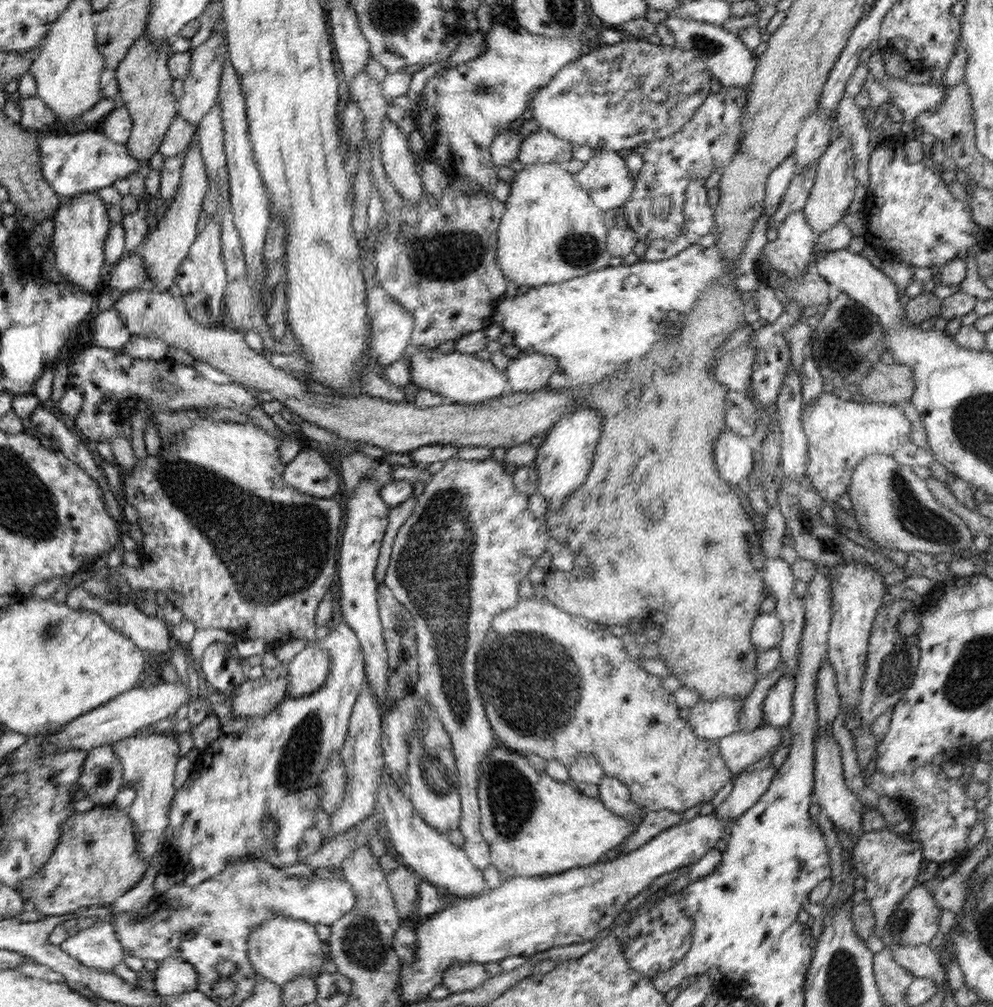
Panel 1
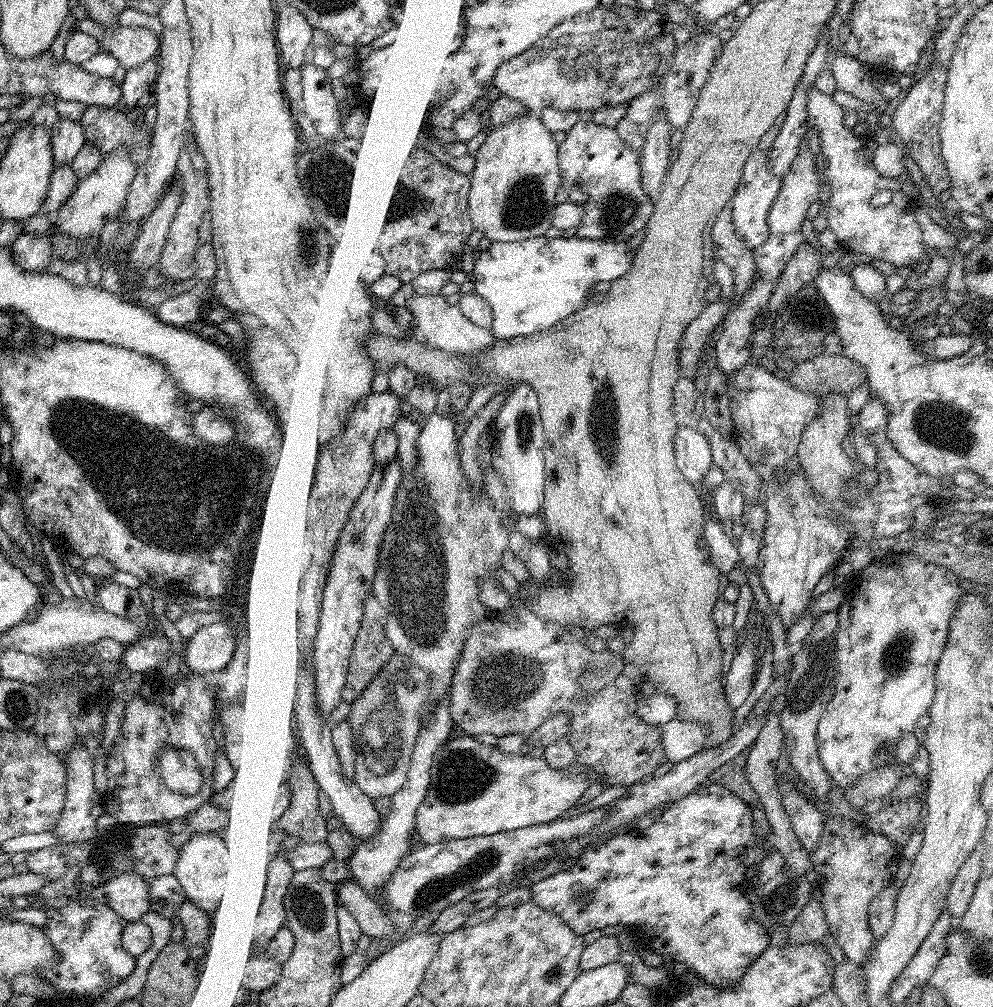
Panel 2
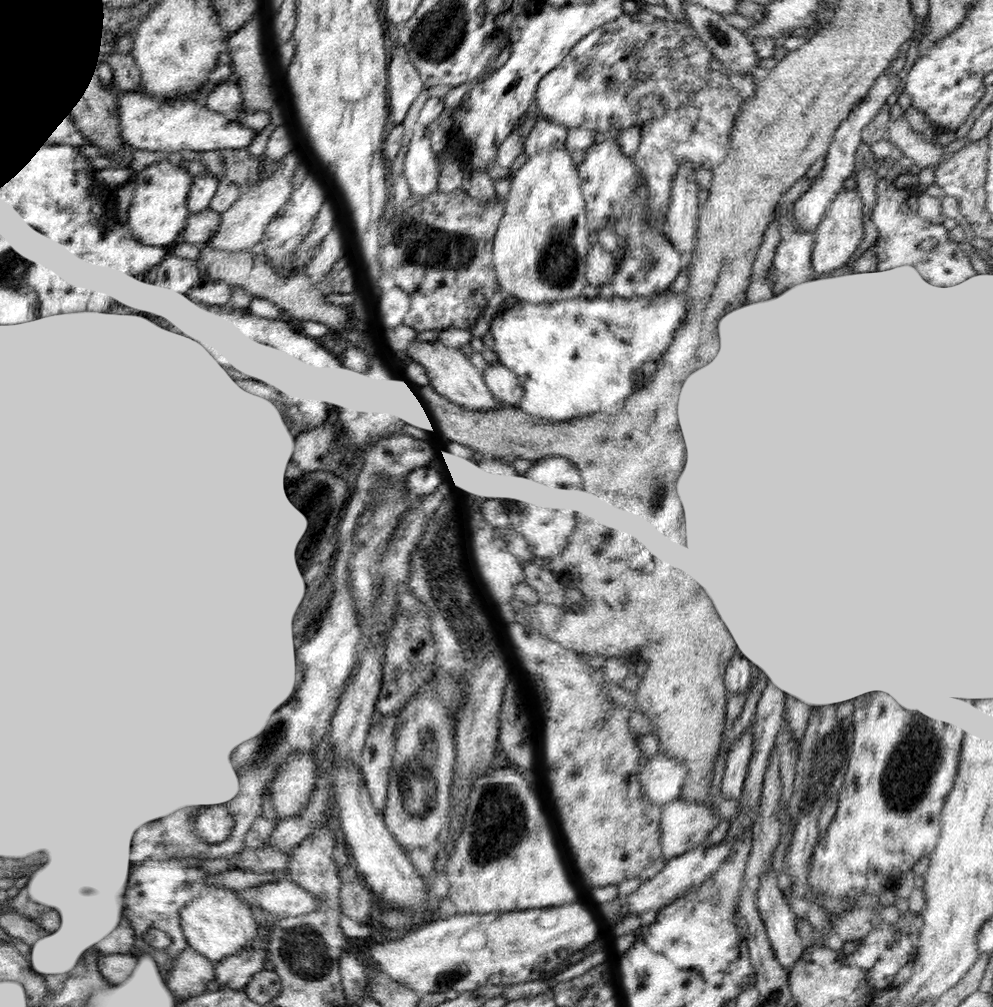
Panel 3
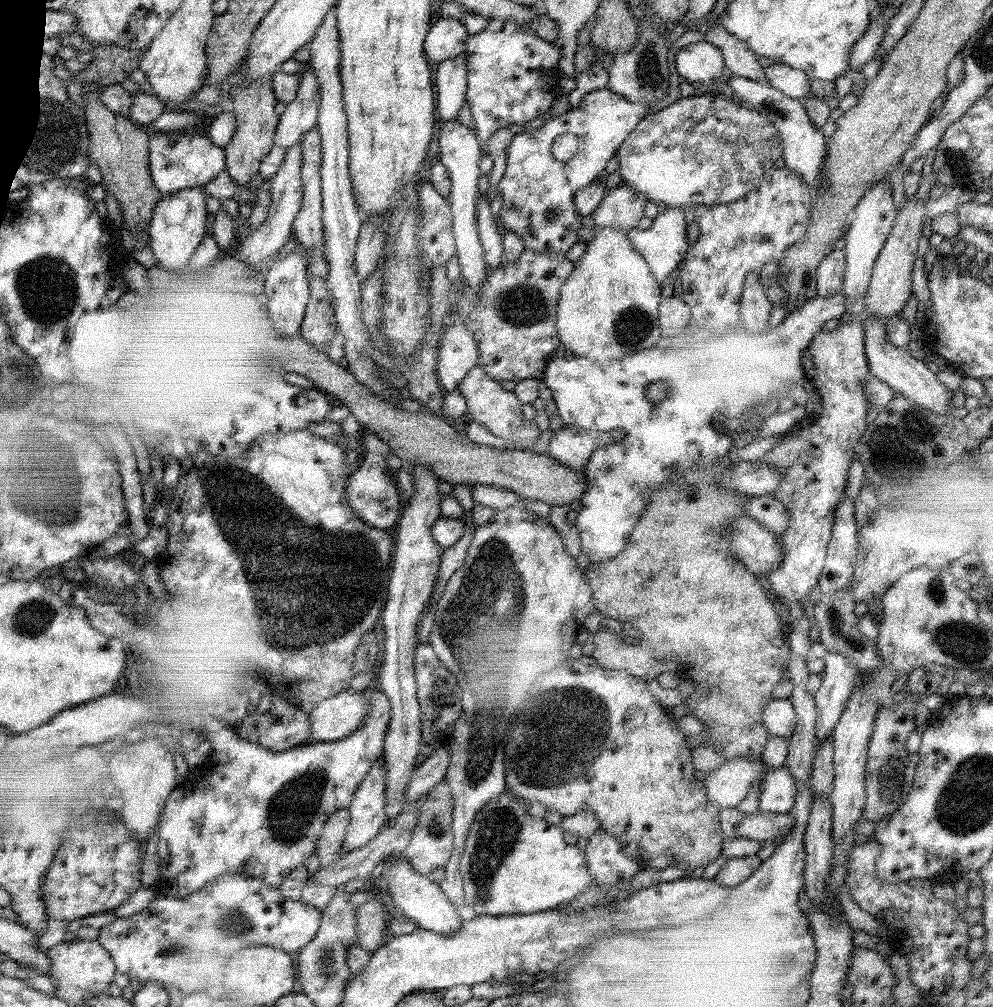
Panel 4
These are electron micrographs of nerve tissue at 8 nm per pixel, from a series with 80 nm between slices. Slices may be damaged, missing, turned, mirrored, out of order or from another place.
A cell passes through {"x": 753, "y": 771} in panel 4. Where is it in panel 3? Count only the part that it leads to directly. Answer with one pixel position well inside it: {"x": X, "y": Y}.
{"x": 663, "y": 781}

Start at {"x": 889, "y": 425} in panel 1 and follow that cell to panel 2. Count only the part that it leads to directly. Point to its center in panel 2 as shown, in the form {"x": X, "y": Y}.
{"x": 768, "y": 413}

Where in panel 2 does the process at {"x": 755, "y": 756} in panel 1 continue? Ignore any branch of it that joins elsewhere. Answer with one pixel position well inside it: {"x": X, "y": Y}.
{"x": 683, "y": 741}

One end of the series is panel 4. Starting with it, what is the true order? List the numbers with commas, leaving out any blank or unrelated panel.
4, 1, 3, 2

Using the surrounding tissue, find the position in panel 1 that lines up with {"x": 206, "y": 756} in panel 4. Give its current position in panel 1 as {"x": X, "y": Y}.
{"x": 210, "y": 732}

